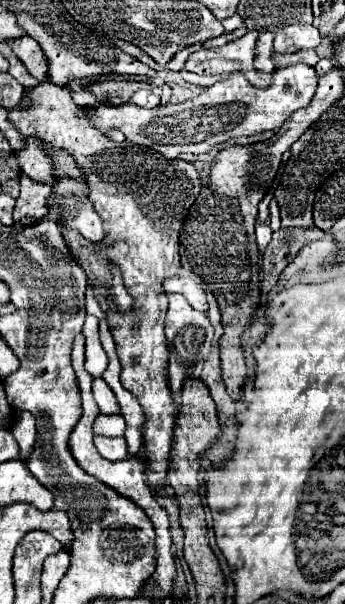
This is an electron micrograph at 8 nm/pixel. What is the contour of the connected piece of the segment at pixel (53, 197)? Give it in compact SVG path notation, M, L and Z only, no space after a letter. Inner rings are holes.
M70 176L56 178L46 206L48 220L66 224L70 230L76 230L88 242L100 242L104 238L102 220L96 214L92 200L88 198L86 182L78 182Z

